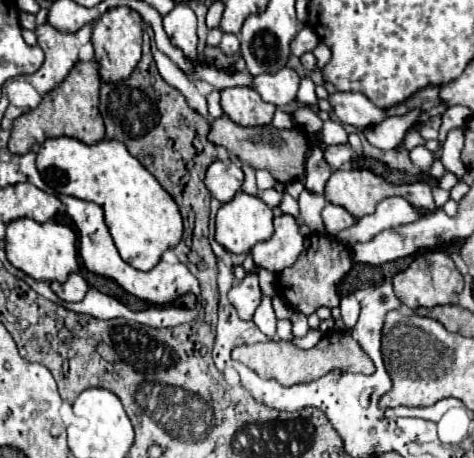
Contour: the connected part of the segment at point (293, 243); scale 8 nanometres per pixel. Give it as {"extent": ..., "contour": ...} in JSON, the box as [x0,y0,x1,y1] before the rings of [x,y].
{"extent":[251,214,303,275],"contour":[[[283,214],[275,218],[275,232],[269,240],[253,246],[251,256],[257,268],[265,268],[278,275],[283,268],[293,266],[303,250],[303,236],[291,216]]]}

